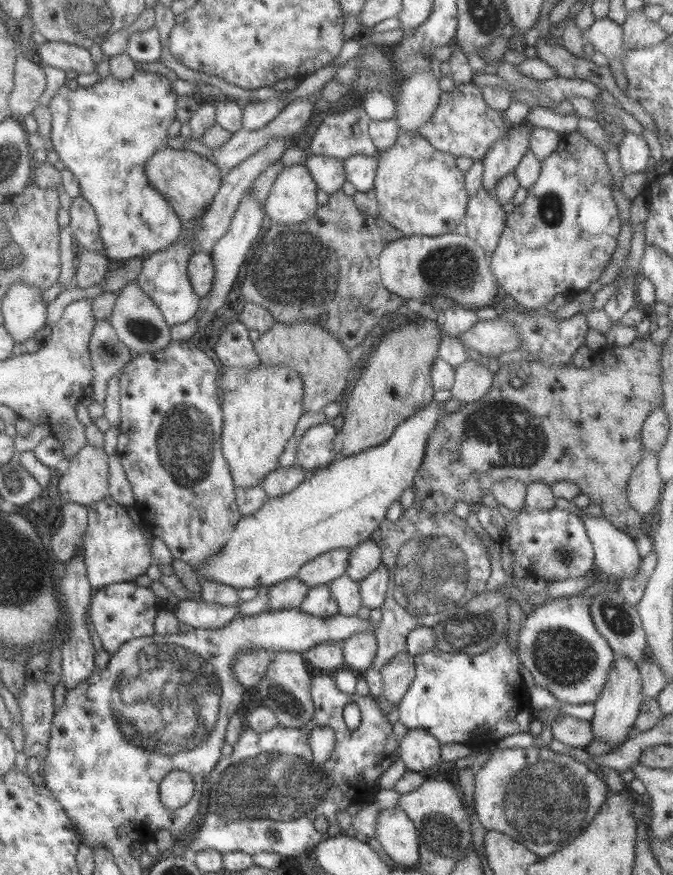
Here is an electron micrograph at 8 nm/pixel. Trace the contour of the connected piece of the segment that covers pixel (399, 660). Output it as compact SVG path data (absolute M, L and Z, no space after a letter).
M407 651L400 652L381 669L380 674L383 678L383 696L391 703L398 704L416 674L414 656Z

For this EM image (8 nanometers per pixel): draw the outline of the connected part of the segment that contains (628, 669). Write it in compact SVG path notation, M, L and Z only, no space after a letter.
M617 656L612 668L610 668L604 688L595 702L594 719L589 722L594 737L606 742L623 744L628 739L628 732L635 728L644 700L643 684L637 664L624 658L624 656Z

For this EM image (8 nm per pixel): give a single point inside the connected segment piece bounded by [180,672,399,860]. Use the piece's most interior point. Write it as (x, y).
(267, 796)

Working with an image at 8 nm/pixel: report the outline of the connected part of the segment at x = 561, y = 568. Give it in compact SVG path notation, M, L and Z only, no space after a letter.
M552 507L550 510L527 510L522 508L516 511L518 517L507 523L504 538L508 539L513 560L525 568L537 580L546 582L580 578L595 568L595 552L592 541L589 539L583 518L566 510Z

